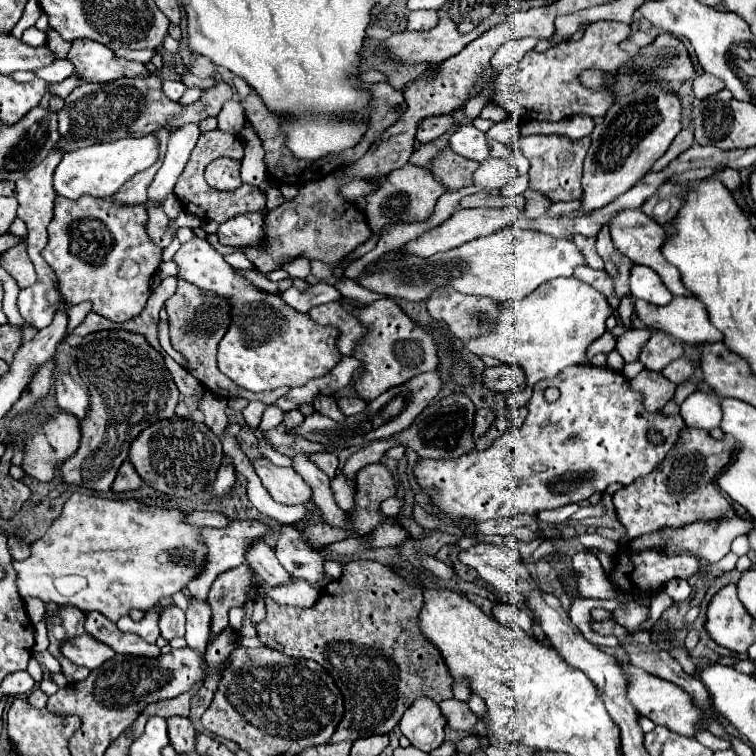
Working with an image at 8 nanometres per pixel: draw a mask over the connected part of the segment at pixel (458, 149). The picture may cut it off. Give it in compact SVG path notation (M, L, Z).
M462 125L452 137L450 137L450 149L466 159L482 163L488 157L488 143L486 135L478 131L474 125Z

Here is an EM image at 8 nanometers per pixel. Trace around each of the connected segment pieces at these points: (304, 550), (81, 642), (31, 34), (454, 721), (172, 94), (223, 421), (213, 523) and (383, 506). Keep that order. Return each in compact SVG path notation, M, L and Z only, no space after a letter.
M284 525L276 531L276 559L292 575L310 579L310 583L322 583L322 555L318 549L308 547L300 533L292 525Z
M86 633L66 639L60 647L60 653L72 663L88 667L88 669L96 669L106 659L114 657L114 651L110 647L106 647L104 643L96 641L92 635L86 635Z
M30 27L30 29L26 29L26 31L24 31L24 35L22 35L22 41L24 41L26 45L40 47L40 45L46 45L46 33L38 31L36 27Z
M450 699L446 703L440 703L440 711L442 715L446 717L446 725L454 731L464 731L468 735L474 735L478 737L478 733L474 731L474 725L476 725L476 717L474 713L468 709L466 703L462 701L456 701L456 699Z
M162 81L162 91L168 99L178 101L182 97L182 93L186 91L186 85L182 81Z
M210 391L204 393L202 401L200 401L200 411L204 413L204 423L220 437L222 431L228 425L228 417L224 413L224 409L228 407L228 401L224 401L218 395L212 395Z
M192 511L190 515L186 515L186 521L196 527L224 527L228 523L228 519L222 513L214 513L214 511Z
M390 497L380 503L380 511L388 517L396 517L400 513L400 507L402 507L402 499L396 499L396 497Z

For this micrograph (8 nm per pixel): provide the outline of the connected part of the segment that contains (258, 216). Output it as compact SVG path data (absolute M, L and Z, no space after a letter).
M266 209L256 213L242 213L226 223L222 223L216 231L218 241L222 245L246 245L246 247L258 247L264 243L264 229L266 229Z

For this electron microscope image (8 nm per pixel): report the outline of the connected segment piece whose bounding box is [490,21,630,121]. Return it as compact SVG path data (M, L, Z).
M596 21L586 27L582 39L578 41L562 41L542 53L528 51L520 63L506 67L498 75L490 101L504 107L516 119L524 119L524 109L532 119L538 121L562 121L574 113L602 117L612 105L614 95L610 90L594 91L582 87L578 83L578 75L584 69L600 69L604 73L616 75L618 67L630 59L630 55L618 47L618 43L628 37L628 33L628 23Z

